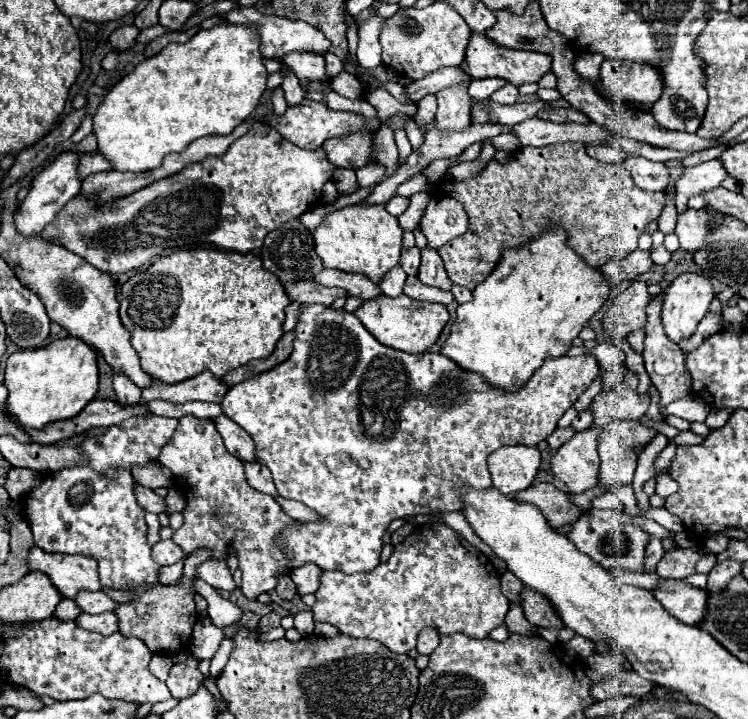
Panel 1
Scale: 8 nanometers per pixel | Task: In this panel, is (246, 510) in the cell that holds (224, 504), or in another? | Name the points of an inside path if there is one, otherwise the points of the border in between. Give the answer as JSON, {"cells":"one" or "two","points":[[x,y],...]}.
{"cells":"one","points":[[233,500]]}

